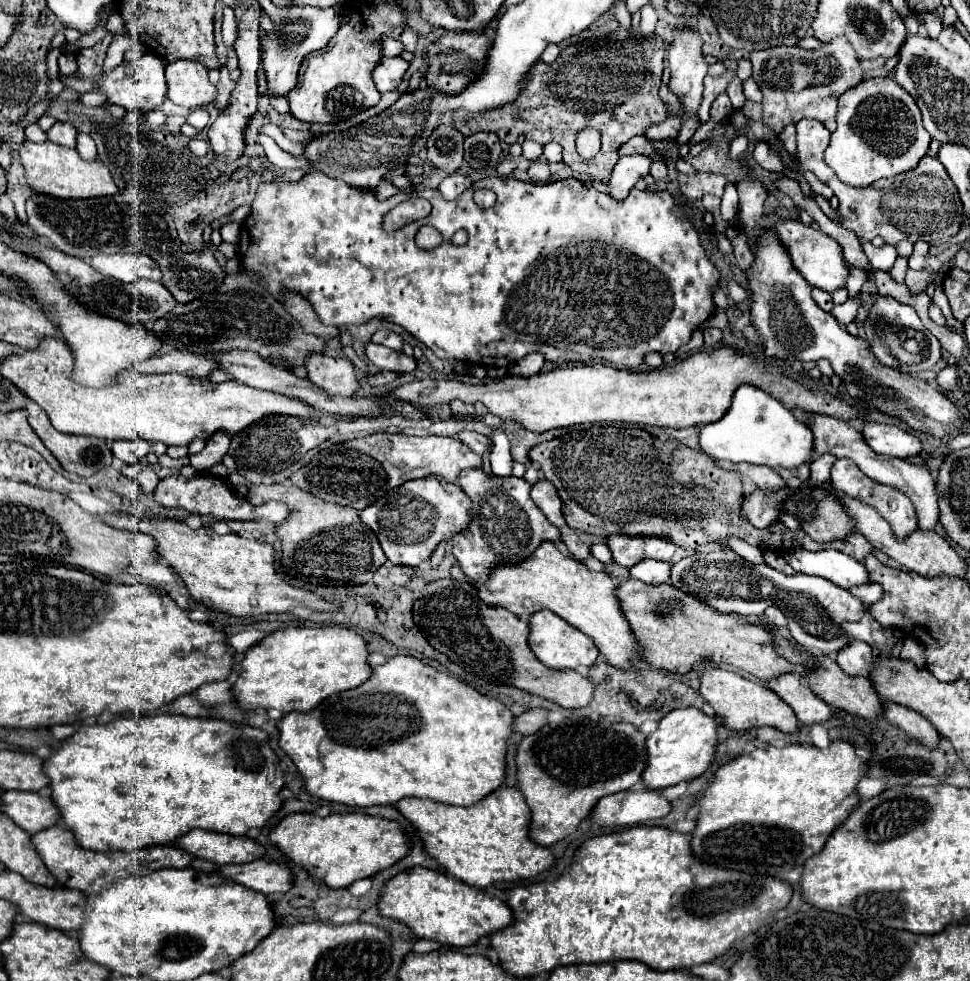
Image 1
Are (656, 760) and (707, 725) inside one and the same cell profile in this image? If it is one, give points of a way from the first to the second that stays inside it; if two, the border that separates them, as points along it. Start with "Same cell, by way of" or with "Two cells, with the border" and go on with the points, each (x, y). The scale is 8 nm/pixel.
Same cell, by way of (663, 760)

